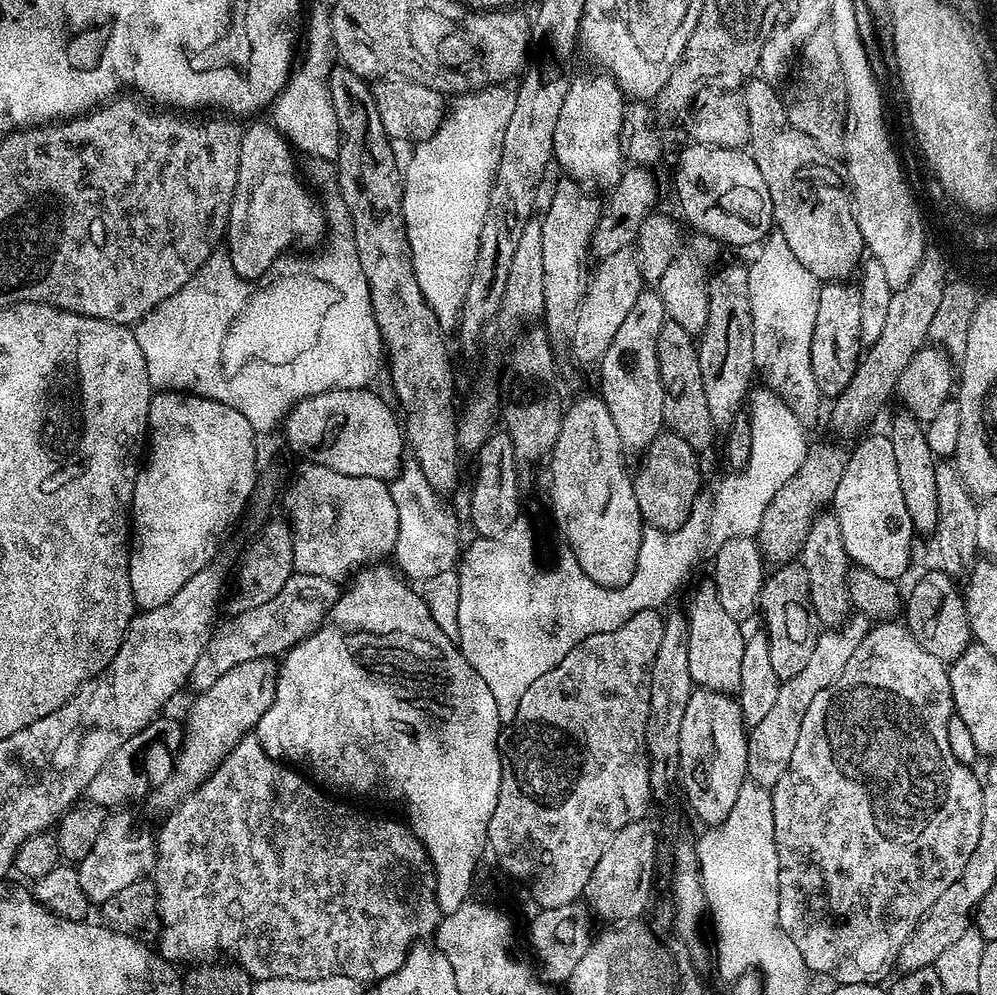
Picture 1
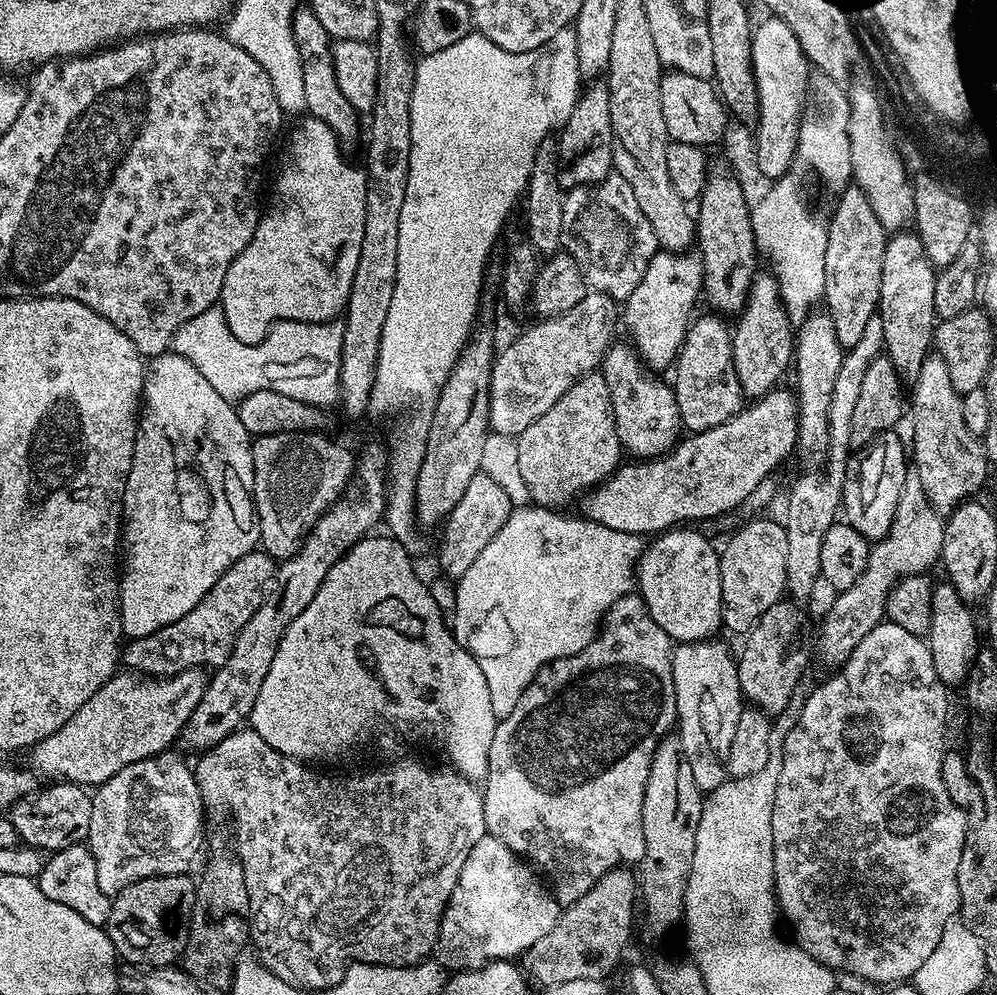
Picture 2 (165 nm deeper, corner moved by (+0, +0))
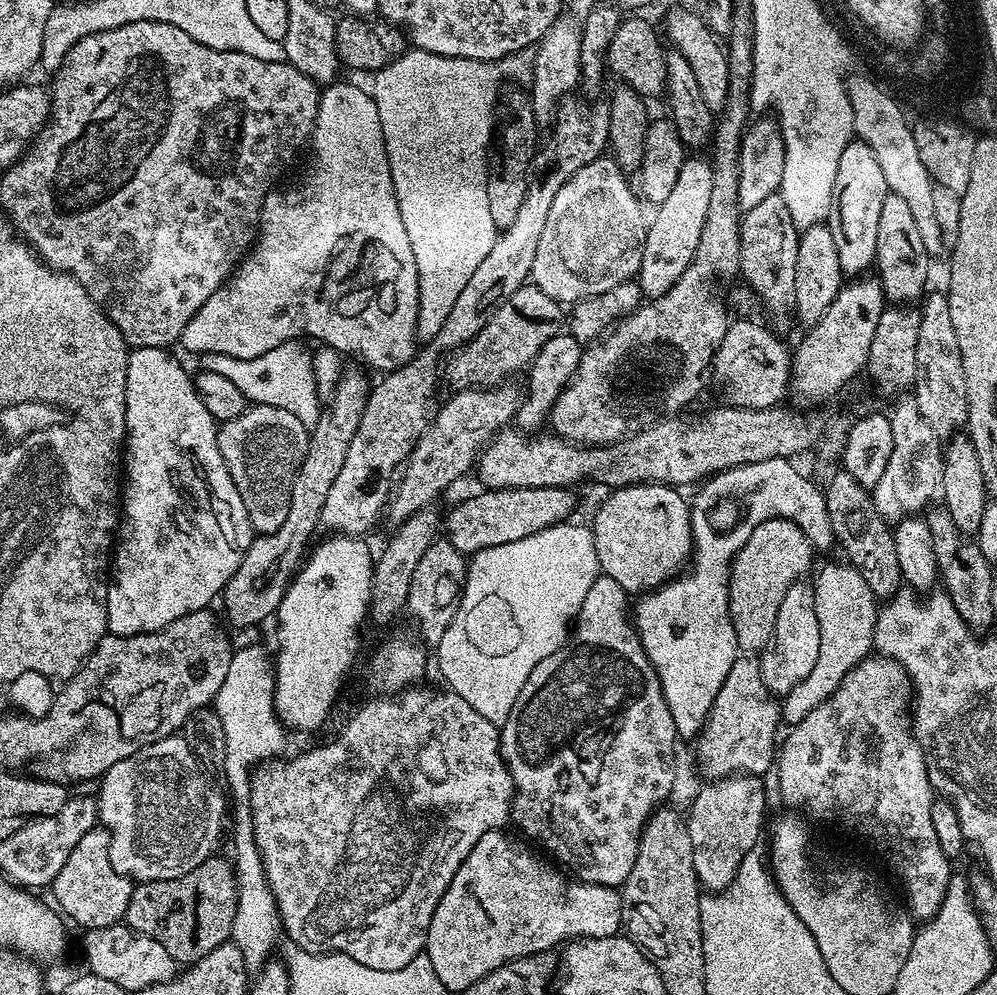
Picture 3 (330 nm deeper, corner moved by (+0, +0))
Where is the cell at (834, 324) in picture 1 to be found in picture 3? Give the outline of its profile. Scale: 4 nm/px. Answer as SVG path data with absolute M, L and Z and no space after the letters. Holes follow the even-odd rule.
M858 138L848 141L842 158L838 158L838 174L834 174L836 191L832 194L832 210L828 214L827 226L834 234L834 247L838 249L838 266L845 277L856 278L873 267L878 246L878 218L882 215L882 202L886 202L889 191L886 174L874 158L874 150Z

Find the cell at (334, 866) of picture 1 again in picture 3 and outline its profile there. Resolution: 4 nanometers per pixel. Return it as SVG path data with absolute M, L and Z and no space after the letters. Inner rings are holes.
M413 686L387 698L372 698L357 710L356 716L348 720L348 725L340 732L340 737L325 748L312 748L293 760L273 758L257 767L252 774L252 825L258 850L266 870L270 890L276 899L280 912L280 923L287 939L293 940L302 950L313 954L341 952L370 970L402 970L414 957L424 952L424 943L430 930L430 918L446 894L446 886L458 874L458 866L474 850L482 834L505 827L510 820L514 789L512 775L508 773L506 762L500 756L500 728L486 722L466 698L456 692L443 690L435 692L425 686Z

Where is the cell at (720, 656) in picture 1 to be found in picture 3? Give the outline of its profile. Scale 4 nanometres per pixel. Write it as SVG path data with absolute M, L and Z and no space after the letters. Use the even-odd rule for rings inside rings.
M630 484L627 488L617 488L607 493L609 496L601 502L596 517L590 521L594 550L598 554L601 573L614 578L614 582L618 582L624 592L655 592L660 585L681 575L682 569L689 563L694 551L692 509L686 496L684 500L680 492L683 491L667 484Z

